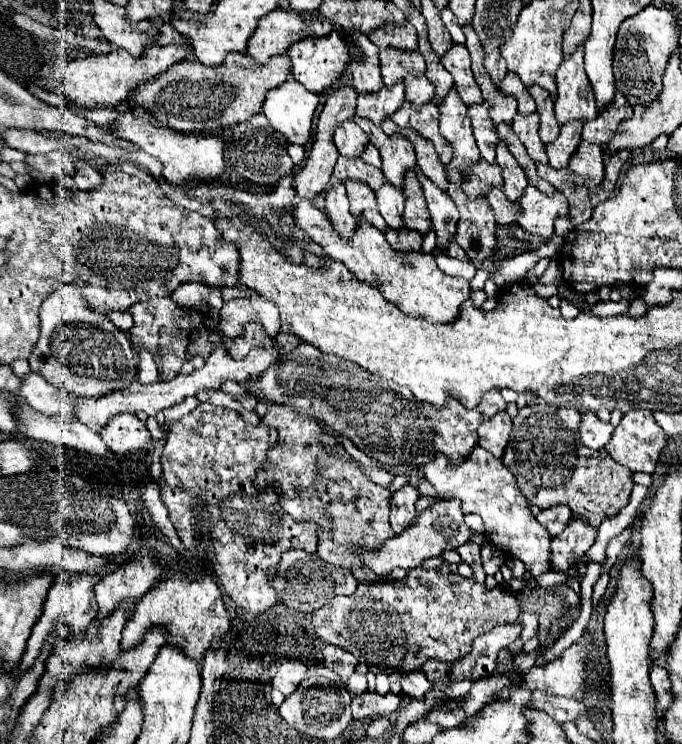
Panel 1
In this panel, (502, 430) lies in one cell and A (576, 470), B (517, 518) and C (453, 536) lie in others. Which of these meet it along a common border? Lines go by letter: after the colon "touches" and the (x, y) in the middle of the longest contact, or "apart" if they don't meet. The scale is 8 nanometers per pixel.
A: touches (508, 439)
B: touches (489, 452)
C: apart

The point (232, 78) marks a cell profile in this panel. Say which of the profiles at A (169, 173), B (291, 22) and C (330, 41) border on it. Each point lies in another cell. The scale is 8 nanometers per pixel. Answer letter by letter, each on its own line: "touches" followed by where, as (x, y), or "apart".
A: touches (183, 130)
B: touches (258, 61)
C: touches (290, 62)

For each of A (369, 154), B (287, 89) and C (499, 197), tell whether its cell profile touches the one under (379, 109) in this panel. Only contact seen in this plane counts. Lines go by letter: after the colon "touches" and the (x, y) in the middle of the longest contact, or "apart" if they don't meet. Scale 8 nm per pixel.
A: apart
B: apart
C: apart

